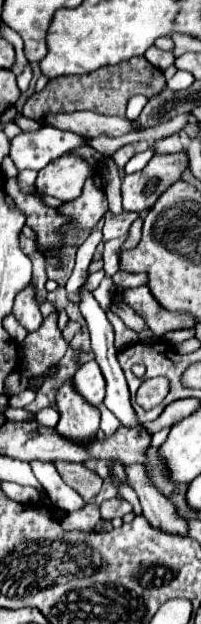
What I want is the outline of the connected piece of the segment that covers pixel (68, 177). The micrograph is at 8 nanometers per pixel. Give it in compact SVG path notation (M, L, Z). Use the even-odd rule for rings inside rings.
M62 155L38 173L36 191L62 201L76 199L82 193L82 183L86 181L86 175L90 175L90 171L94 169L76 155Z

